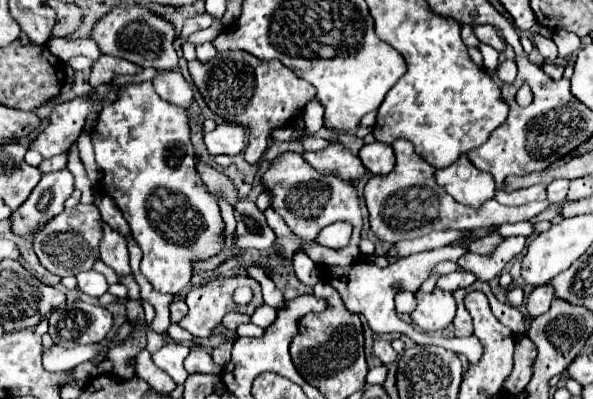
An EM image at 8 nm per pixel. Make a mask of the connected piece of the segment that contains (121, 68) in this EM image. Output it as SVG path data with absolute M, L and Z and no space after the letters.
M102 55L94 65L92 65L92 73L90 73L90 85L98 87L108 83L114 75L136 75L140 73L142 67L138 67L136 63L130 63L126 59L120 57L112 57L112 55Z

